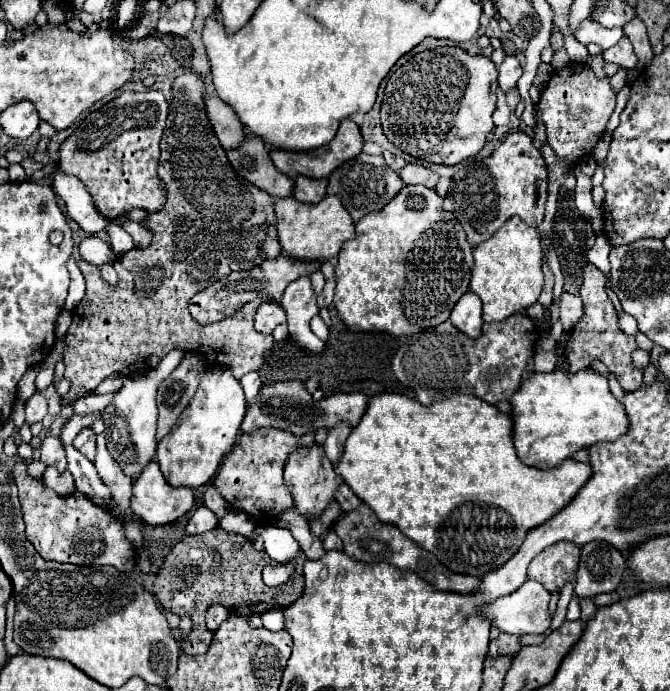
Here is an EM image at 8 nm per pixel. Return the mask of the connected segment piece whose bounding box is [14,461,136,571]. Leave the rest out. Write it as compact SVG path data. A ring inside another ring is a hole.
M16 461L14 481L22 503L26 523L26 537L34 543L36 551L50 561L76 563L76 565L112 565L118 571L132 571L136 565L136 549L126 539L124 525L108 509L92 503L84 493L76 491L72 497L62 497L32 479L26 473L24 461Z

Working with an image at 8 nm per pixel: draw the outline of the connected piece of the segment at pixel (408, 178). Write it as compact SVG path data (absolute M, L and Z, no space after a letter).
M410 163L410 165L406 165L402 171L400 171L400 177L402 177L402 181L406 183L406 185L426 185L426 187L430 187L430 189L434 189L436 187L436 183L438 183L438 175L434 173L434 171L430 171L428 167L424 167L424 165L420 165L420 163Z

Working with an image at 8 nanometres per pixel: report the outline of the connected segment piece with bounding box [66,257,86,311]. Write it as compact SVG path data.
M74 257L68 259L68 271L70 271L70 291L68 291L68 299L66 299L66 309L74 311L76 305L82 301L86 287L84 287L84 277L82 277L80 269L76 267Z

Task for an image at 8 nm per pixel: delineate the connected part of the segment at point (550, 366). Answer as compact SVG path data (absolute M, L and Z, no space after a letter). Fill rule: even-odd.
M548 351L548 353L536 353L534 355L534 371L536 373L550 373L556 367L556 353Z

